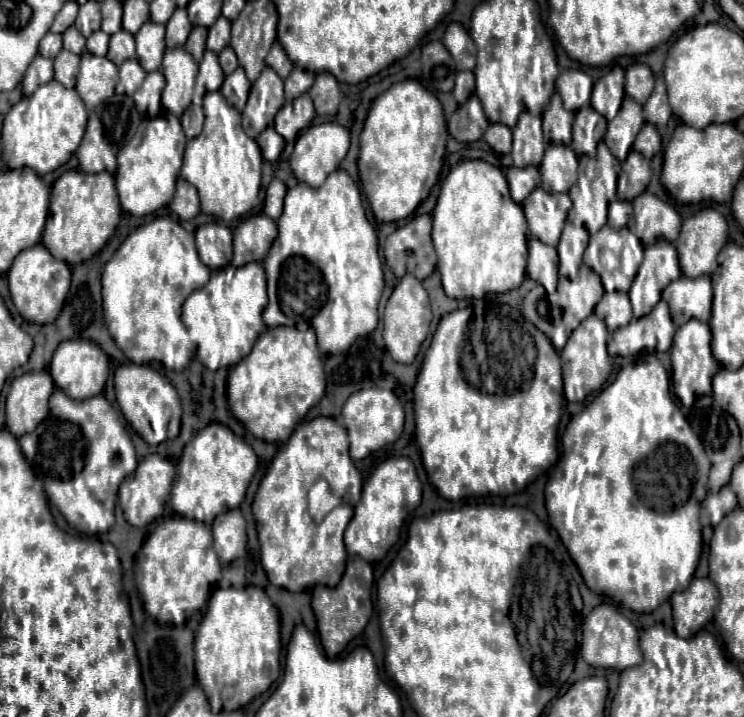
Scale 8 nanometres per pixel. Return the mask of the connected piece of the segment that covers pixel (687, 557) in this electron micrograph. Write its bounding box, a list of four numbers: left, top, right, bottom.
[545,354,709,611]

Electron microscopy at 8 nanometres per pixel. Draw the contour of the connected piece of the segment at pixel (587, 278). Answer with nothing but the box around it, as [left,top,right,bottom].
[545,262,605,351]

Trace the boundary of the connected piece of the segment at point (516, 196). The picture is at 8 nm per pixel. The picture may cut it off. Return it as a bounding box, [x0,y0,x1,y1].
[505,167,541,203]

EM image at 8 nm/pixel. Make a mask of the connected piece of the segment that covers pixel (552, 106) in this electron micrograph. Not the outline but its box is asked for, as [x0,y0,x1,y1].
[543,93,577,145]

